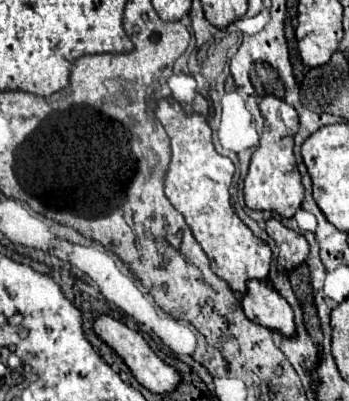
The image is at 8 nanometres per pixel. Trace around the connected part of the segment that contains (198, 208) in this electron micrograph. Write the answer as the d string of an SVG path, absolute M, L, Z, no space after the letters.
M158 99L154 115L166 129L172 145L172 159L164 179L164 193L168 201L184 215L194 239L208 255L212 271L224 279L230 289L246 293L246 281L266 279L272 251L238 219L230 205L228 189L234 177L234 163L216 153L212 145L212 129L200 113L186 113L174 99Z

